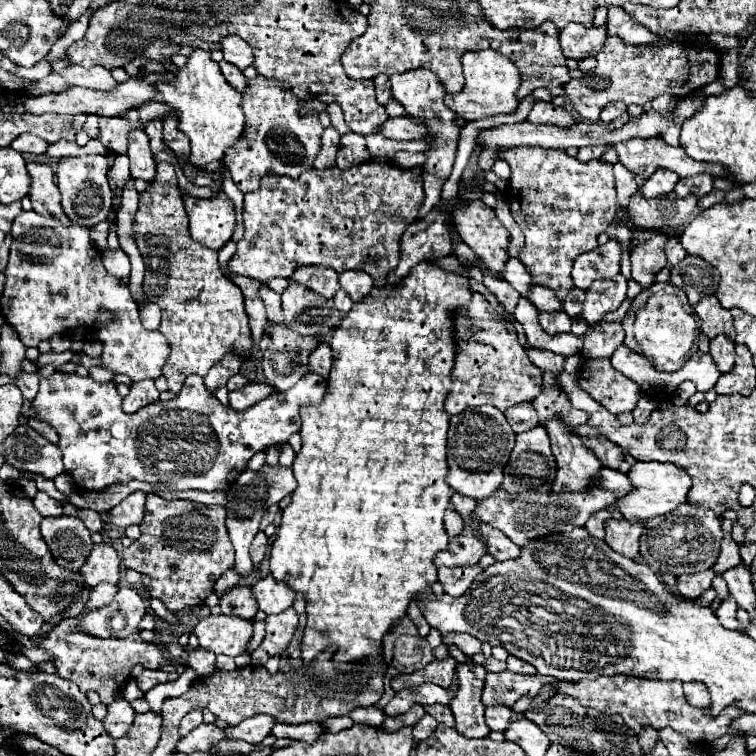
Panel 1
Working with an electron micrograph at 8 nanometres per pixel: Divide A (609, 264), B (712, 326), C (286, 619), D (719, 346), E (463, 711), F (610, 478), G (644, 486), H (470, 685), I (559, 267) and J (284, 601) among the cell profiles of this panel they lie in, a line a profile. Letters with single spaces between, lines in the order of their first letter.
A
B
C
D
E H
F
G
I
J

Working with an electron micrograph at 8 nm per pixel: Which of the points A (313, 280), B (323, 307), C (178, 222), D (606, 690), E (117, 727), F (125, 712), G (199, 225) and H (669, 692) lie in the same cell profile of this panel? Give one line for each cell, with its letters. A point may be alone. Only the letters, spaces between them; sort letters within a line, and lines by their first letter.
A
B
C
D H
E F
G

